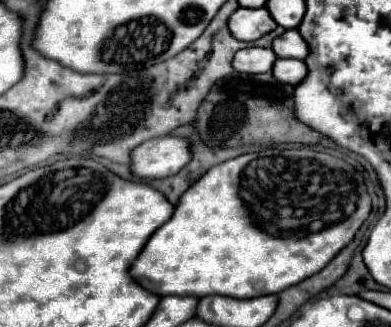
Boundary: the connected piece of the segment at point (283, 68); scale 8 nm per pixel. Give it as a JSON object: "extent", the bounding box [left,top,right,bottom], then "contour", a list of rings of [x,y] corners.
{"extent":[272,58,308,84],"contour":[[[278,58],[274,62],[272,74],[276,76],[276,80],[280,80],[282,84],[300,84],[300,80],[304,80],[304,76],[308,74],[308,68],[302,60],[294,60],[294,58]]]}

